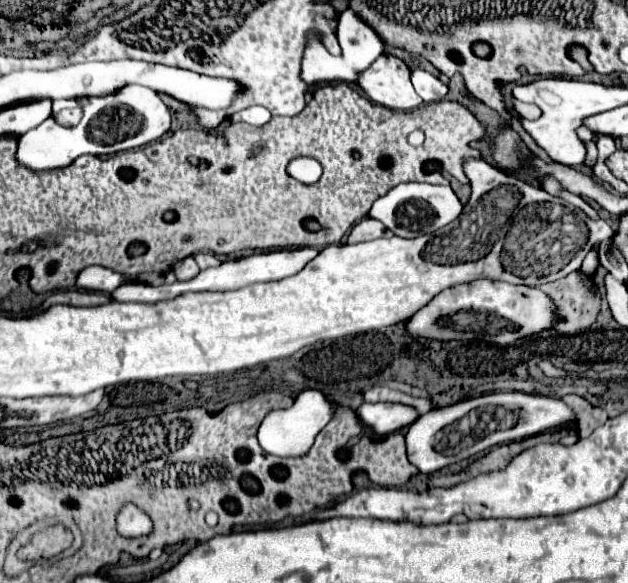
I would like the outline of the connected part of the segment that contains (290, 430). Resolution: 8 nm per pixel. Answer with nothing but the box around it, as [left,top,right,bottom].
[259,390,337,456]

